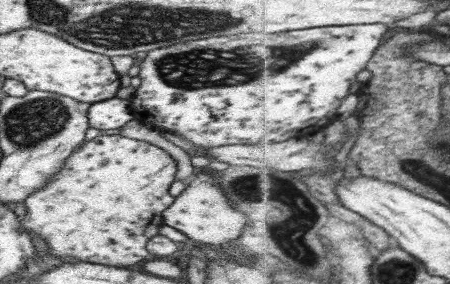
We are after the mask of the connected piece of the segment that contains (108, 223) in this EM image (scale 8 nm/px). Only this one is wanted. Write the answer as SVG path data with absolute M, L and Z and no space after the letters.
M98 134L72 151L46 188L23 200L26 212L18 218L19 223L24 232L38 234L46 242L49 254L62 261L138 268L143 258L148 256L146 242L159 234L161 212L172 204L173 197L168 193L168 187L175 180L175 172L176 163L170 155L148 142L121 135Z

